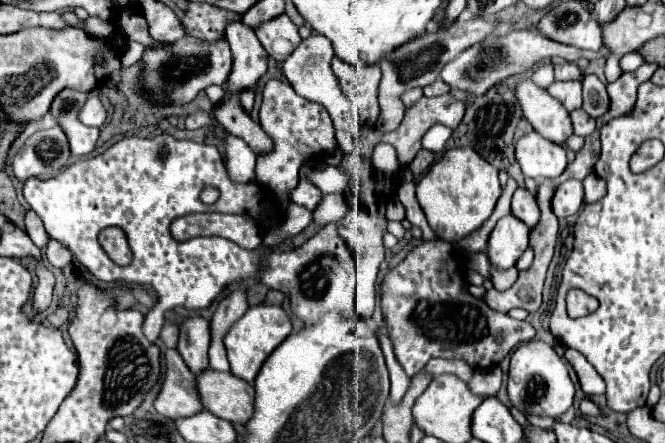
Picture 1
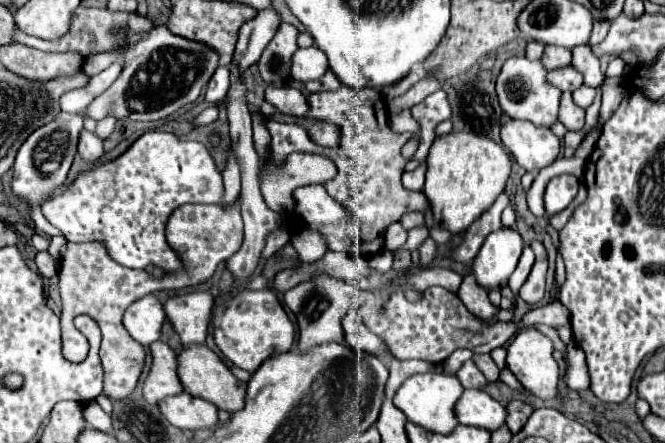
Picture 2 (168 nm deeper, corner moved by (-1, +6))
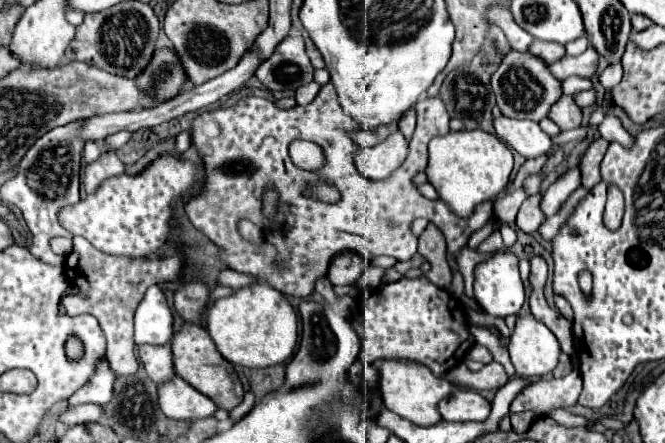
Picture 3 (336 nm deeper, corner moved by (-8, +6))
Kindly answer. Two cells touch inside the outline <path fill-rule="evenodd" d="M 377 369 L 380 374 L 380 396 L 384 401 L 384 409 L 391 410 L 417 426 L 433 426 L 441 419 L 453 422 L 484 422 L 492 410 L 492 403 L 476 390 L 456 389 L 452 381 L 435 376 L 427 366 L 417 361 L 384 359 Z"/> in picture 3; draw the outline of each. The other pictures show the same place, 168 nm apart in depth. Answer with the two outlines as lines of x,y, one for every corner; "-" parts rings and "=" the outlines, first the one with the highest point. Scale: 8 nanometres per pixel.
384,359
377,369
380,374
380,396
384,401
384,409
391,410
417,426
429,427
441,421
437,406
439,401
449,397
456,390
452,381
435,376
427,366
417,361
=
456,389
452,395
439,401
437,409
447,421
484,422
492,410
492,403
476,390

